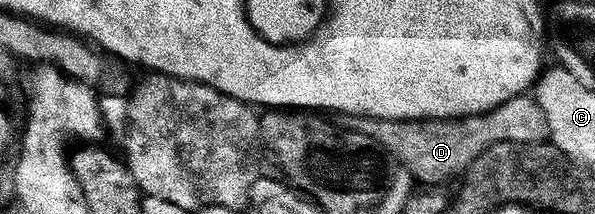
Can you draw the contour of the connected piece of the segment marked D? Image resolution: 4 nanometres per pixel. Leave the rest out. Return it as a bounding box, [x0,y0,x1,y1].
[358,96,550,184]

